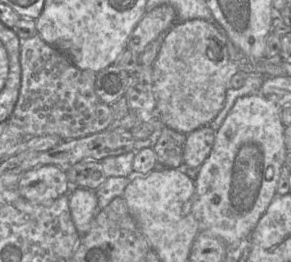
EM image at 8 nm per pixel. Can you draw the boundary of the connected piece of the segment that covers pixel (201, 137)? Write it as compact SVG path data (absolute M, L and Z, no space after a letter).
M209 125L200 127L186 135L183 150L184 168L199 169L210 155L215 135L216 131Z

